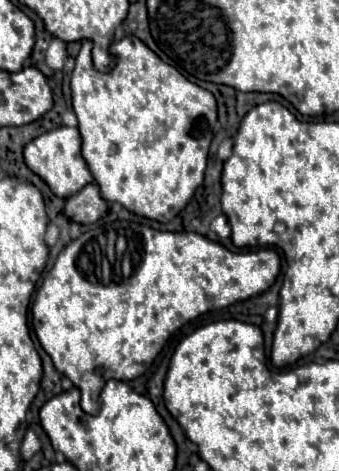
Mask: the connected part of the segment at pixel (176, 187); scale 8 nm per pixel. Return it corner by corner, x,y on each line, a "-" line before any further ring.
125,36
119,42
113,42
111,54
115,56
115,66
105,74
95,70
91,48
91,40
83,40
71,78
73,110
83,138
83,158
107,202
119,202
139,216
169,222
187,206
203,182
213,126
217,124
215,96
189,82
175,66
163,62
137,36

